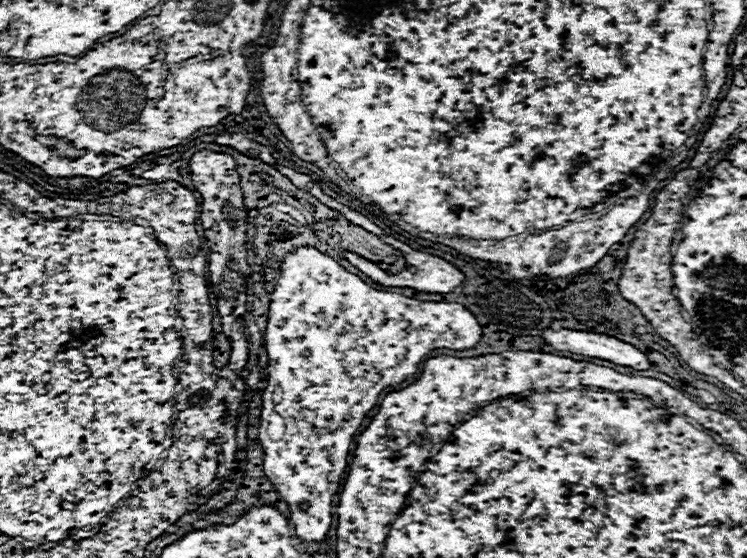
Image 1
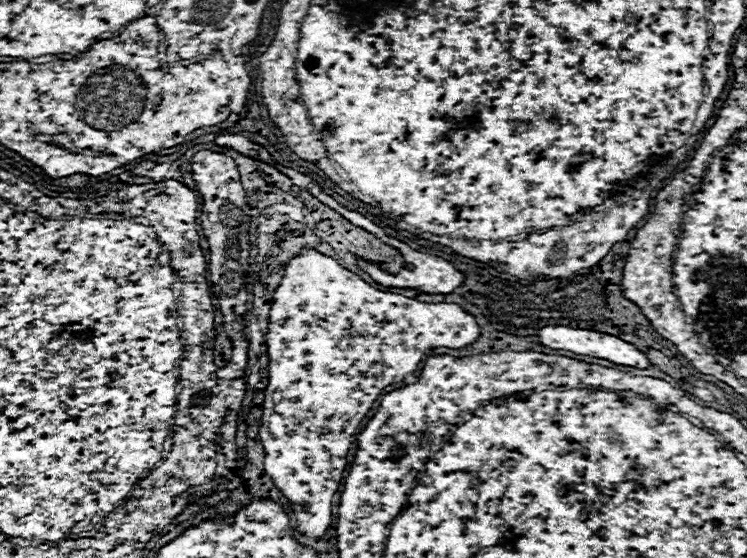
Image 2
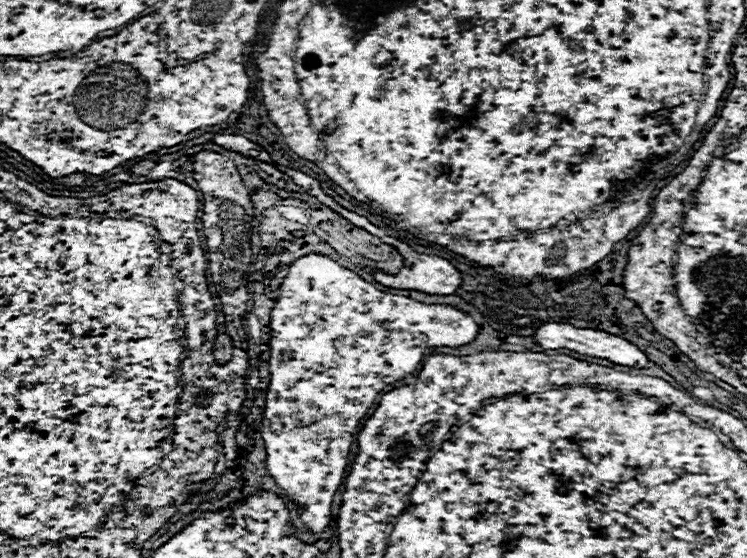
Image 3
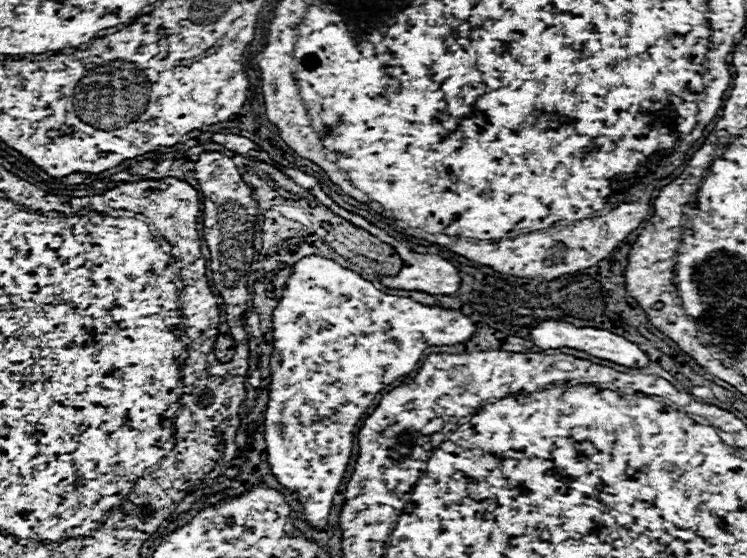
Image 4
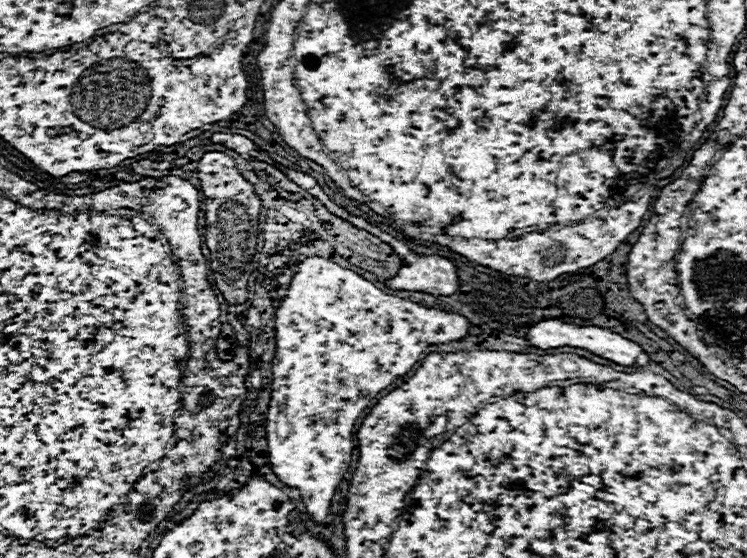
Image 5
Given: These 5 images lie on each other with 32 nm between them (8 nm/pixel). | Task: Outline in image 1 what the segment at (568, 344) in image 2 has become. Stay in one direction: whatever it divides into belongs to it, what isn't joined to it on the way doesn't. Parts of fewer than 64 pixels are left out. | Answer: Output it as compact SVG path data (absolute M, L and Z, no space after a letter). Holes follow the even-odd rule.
M546 328L542 332L542 338L548 346L556 350L568 350L574 354L608 360L618 366L630 366L634 370L648 370L652 366L644 352L614 336L570 330L570 328L560 328L560 330Z

